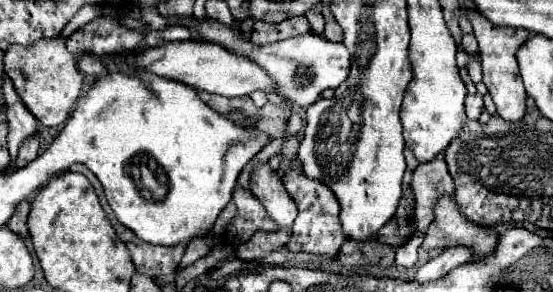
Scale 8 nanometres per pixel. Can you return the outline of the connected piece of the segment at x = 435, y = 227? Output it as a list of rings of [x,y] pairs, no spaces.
[[[440,198],[436,202],[434,214],[436,220],[432,222],[422,242],[422,248],[426,252],[434,248],[450,248],[464,244],[474,250],[474,260],[478,260],[488,256],[496,246],[498,234],[492,230],[484,230],[478,224],[464,218],[464,214],[458,210],[458,204],[452,198]]]

